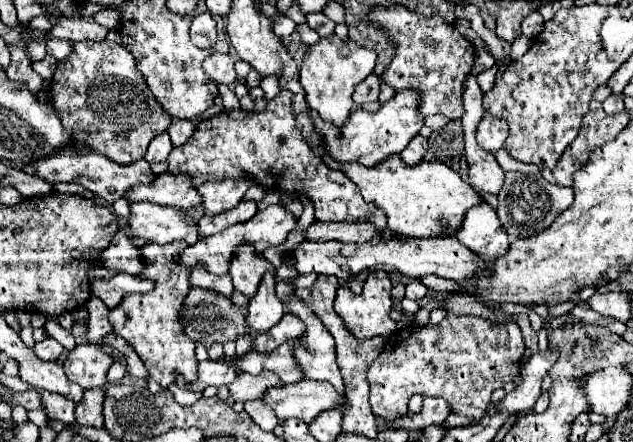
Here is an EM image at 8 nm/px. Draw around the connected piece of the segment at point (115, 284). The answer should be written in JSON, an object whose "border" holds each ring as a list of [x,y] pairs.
{"border":[[[117,273],[113,279],[103,281],[97,279],[91,283],[91,293],[99,297],[109,309],[117,307],[121,299],[129,293],[147,293],[153,289],[153,281],[147,281],[143,277],[127,275],[127,273]]]}

